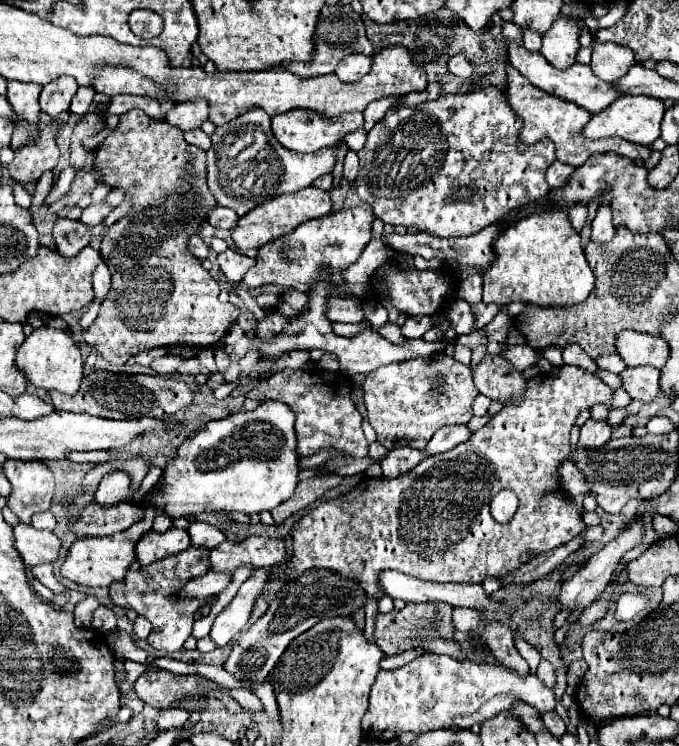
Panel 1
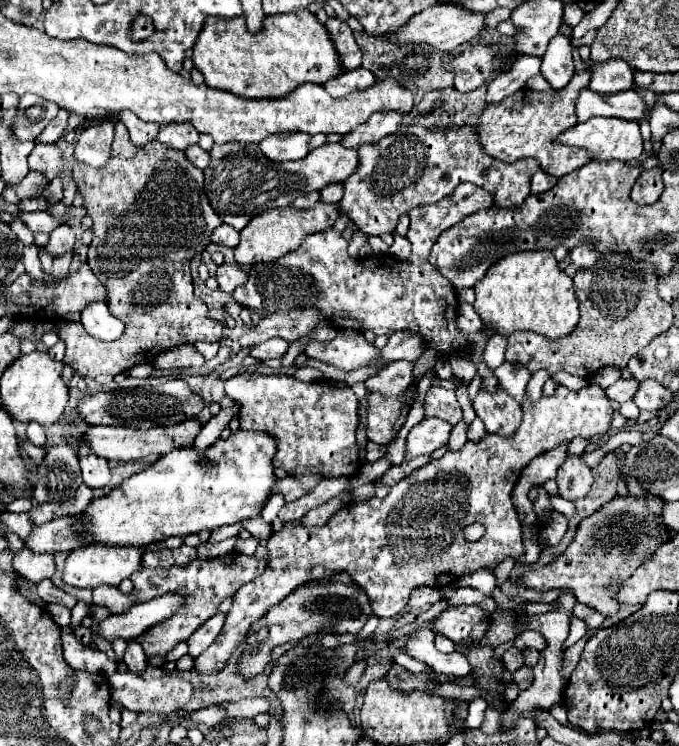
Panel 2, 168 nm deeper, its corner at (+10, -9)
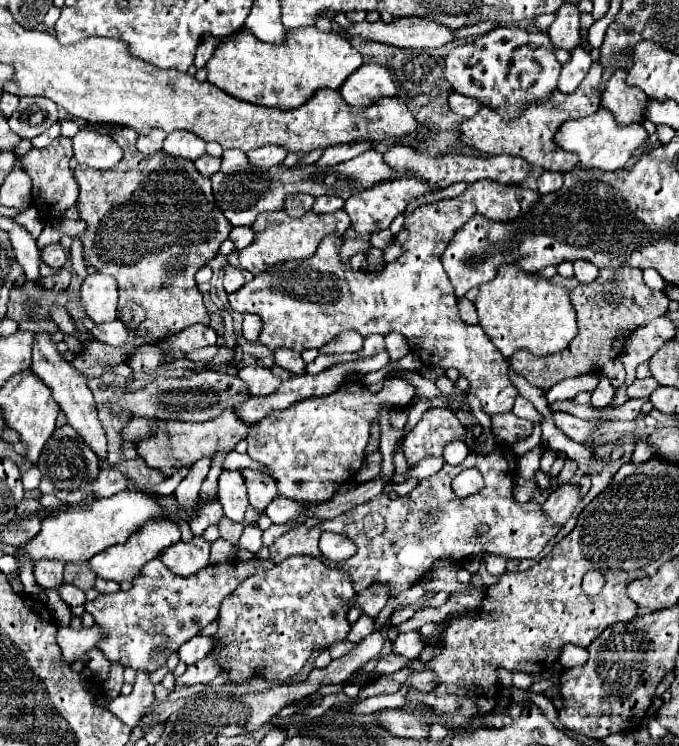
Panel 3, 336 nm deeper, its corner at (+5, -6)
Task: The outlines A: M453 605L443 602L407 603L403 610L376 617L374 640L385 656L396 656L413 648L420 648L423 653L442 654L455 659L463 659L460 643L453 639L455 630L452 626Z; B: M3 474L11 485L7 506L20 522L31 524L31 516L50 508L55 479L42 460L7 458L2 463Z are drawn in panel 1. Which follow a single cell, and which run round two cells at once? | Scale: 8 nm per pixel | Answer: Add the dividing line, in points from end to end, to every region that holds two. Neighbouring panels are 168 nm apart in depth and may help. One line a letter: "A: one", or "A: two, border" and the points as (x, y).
A: one
B: one

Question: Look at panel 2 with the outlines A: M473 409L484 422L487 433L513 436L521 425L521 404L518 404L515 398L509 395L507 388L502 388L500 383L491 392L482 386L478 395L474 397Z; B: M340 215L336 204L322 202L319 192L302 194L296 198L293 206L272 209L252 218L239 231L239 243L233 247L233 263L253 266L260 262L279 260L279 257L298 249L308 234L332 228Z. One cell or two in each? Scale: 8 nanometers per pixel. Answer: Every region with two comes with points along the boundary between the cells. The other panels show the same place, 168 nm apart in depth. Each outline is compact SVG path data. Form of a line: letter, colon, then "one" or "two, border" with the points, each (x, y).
A: one
B: two, border (321, 200), (311, 207), (299, 208), (292, 206)

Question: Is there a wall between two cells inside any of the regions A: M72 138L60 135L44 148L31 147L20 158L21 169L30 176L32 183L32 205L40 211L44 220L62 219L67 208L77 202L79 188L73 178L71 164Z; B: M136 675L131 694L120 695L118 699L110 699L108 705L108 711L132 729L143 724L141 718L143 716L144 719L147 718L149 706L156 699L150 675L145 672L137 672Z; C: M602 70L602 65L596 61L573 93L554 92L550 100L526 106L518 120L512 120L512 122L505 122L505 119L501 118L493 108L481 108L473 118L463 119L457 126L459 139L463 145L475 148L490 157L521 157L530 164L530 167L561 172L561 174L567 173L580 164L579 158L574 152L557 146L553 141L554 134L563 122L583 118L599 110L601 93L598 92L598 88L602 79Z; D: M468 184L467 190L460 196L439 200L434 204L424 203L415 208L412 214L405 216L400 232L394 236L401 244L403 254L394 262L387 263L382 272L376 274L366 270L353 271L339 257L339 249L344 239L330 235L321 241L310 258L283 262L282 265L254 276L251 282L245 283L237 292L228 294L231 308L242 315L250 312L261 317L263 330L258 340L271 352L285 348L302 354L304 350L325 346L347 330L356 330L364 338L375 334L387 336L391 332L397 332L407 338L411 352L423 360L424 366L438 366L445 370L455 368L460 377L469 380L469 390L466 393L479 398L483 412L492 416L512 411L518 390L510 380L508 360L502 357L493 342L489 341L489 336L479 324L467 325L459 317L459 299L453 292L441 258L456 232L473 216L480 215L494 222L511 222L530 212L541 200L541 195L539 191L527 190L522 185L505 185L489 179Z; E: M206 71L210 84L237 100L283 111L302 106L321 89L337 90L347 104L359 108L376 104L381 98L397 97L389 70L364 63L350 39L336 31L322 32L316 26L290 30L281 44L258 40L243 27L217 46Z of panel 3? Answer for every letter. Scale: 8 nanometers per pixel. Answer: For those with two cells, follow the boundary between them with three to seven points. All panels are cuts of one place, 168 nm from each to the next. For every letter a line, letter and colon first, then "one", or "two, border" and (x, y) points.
A: one
B: one
C: one
D: one
E: two, border (364, 63), (340, 86), (339, 90)

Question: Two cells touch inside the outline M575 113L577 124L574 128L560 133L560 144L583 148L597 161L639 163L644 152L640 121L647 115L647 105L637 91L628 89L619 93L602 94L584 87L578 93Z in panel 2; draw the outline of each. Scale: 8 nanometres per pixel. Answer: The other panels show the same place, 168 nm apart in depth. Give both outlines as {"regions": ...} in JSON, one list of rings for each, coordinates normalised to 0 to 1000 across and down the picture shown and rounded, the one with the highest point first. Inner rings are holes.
{"regions":[[[[860,117],[860,121],[851,125],[847,151],[850,164],[854,165],[879,155],[943,164],[953,154],[953,141],[941,125],[931,119],[887,126]]],[[[872,157],[860,165],[850,164],[845,172],[835,173],[822,182],[825,193],[859,198],[867,204],[873,214],[910,214],[920,218],[941,218],[946,210],[947,185],[941,162],[923,162],[907,157]]]]}

